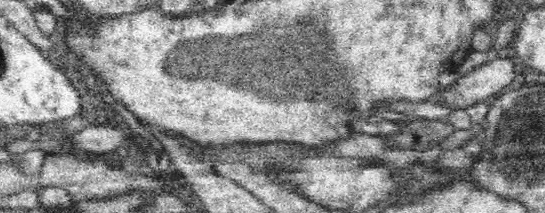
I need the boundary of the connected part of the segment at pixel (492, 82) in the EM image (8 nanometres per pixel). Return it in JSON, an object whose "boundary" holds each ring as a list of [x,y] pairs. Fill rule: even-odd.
{"boundary":[[[516,57],[497,58],[493,63],[480,67],[478,70],[462,77],[462,79],[446,93],[438,93],[435,102],[448,105],[455,110],[463,110],[466,107],[479,102],[490,102],[498,93],[512,83],[511,91],[518,90],[527,77],[516,78]],[[441,97],[445,97],[443,102]]]}

